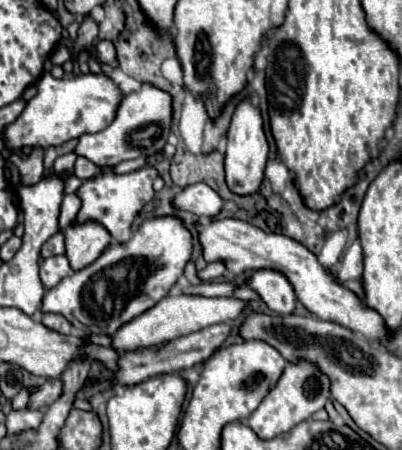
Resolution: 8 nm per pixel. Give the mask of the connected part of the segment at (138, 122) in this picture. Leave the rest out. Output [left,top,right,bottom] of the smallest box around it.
[74,84,172,166]

